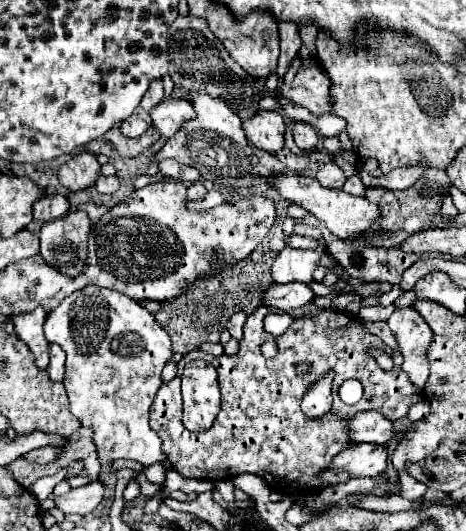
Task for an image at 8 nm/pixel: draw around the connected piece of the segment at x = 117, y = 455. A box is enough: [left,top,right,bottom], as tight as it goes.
[44,287,172,467]

